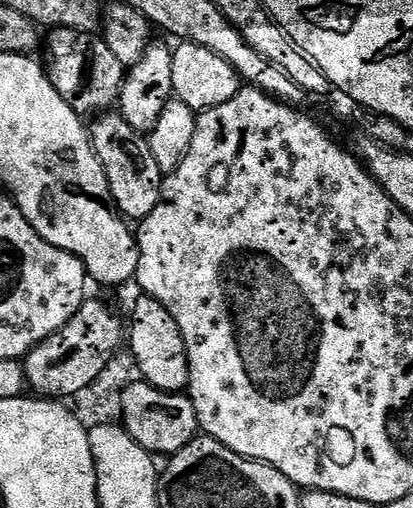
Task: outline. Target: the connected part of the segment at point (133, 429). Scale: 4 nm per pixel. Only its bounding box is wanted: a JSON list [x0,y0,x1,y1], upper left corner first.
[122,380,200,456]

